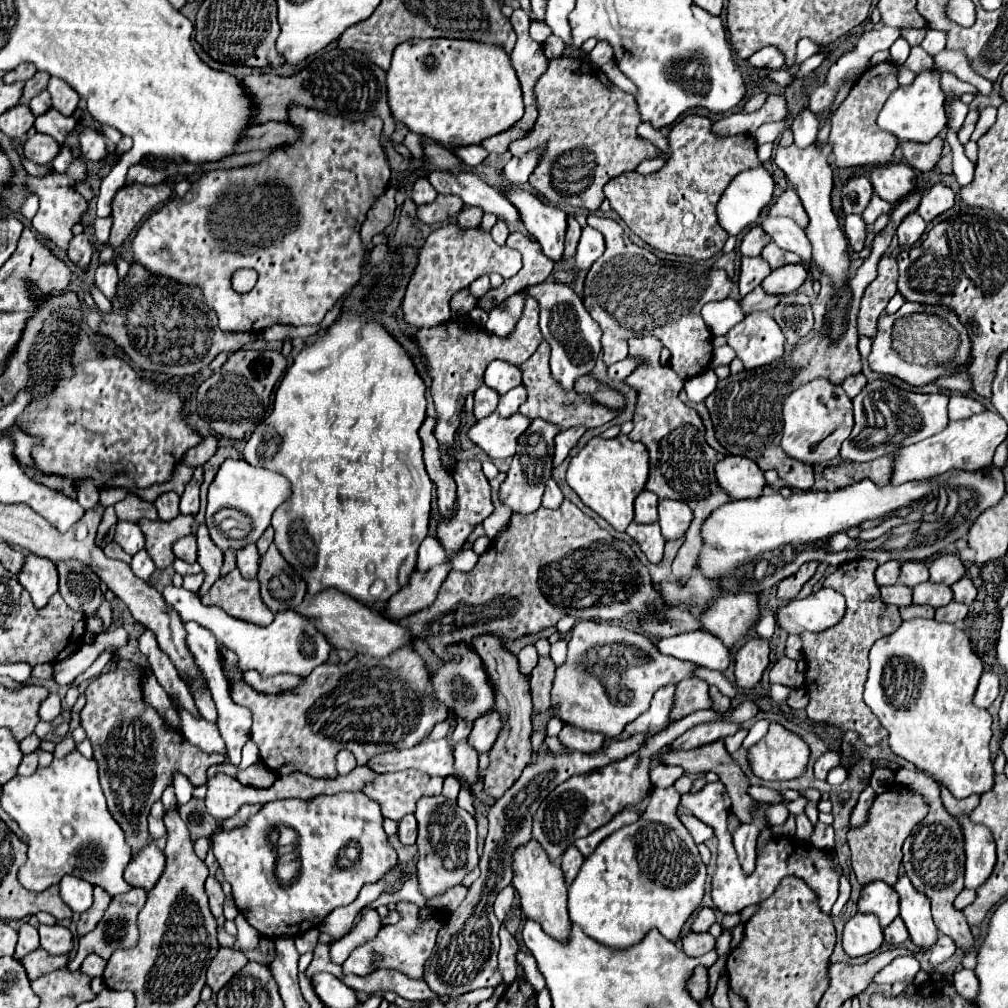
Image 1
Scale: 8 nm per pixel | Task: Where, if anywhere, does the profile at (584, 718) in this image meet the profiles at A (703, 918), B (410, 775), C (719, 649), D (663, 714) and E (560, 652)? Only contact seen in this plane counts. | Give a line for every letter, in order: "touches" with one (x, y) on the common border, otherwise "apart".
A: apart
B: apart
C: touches (677, 657)
D: touches (647, 708)
E: touches (566, 656)

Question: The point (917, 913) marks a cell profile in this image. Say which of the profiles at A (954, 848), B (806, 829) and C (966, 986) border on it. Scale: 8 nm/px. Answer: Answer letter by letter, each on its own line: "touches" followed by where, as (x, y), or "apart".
A: touches (928, 898)
B: apart
C: apart

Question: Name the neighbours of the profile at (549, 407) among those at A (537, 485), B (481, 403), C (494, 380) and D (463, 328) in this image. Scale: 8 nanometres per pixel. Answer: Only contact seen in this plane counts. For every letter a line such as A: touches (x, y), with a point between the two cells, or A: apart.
A: touches (547, 421)
B: apart
C: touches (521, 374)
D: touches (532, 353)

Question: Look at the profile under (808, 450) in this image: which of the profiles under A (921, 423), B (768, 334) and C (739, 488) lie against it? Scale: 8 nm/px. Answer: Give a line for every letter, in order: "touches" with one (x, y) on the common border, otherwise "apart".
A: touches (851, 430)
B: apart
C: apart

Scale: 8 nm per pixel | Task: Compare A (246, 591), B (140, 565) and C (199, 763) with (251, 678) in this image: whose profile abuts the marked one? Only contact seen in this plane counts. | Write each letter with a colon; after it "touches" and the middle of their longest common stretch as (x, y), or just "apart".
A: apart
B: apart
C: apart

